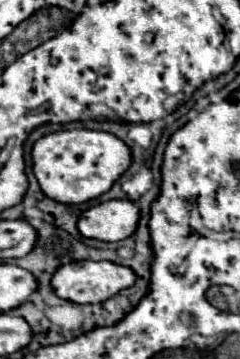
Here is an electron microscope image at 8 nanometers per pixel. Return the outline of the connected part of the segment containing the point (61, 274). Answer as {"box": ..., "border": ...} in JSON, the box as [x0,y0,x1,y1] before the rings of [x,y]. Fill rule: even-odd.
{"box":[53,261,137,305],"border":[[[73,261],[67,265],[61,265],[53,275],[53,289],[61,299],[85,305],[85,303],[103,303],[109,297],[117,295],[119,291],[133,287],[137,275],[131,267],[117,265],[113,261]]]}

